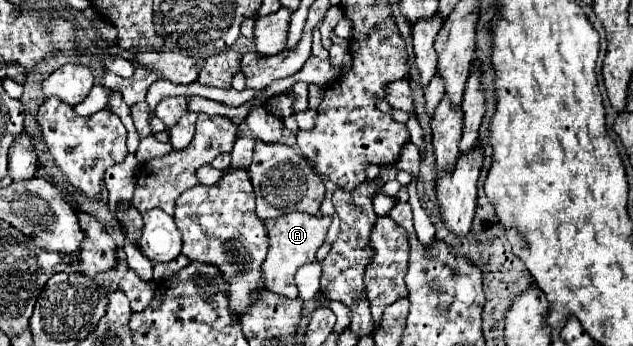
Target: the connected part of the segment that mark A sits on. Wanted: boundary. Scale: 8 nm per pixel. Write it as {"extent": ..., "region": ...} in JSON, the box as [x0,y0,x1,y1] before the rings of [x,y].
{"extent":[262,214,330,298],"region":[[[286,214],[282,218],[274,218],[266,222],[266,234],[268,234],[268,256],[262,264],[262,280],[266,290],[286,296],[286,298],[296,298],[298,288],[294,284],[294,274],[300,266],[312,262],[316,258],[316,250],[324,244],[326,232],[330,228],[330,216],[316,218],[312,214]]]}

